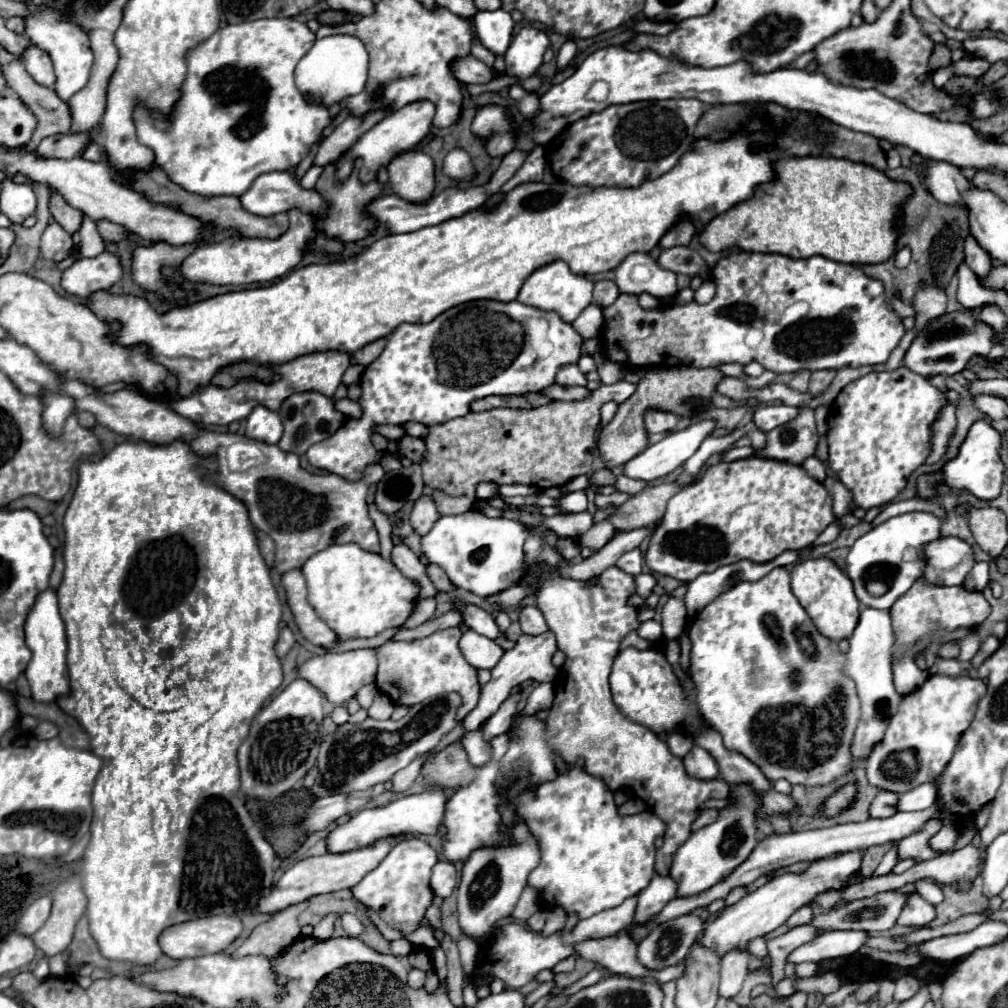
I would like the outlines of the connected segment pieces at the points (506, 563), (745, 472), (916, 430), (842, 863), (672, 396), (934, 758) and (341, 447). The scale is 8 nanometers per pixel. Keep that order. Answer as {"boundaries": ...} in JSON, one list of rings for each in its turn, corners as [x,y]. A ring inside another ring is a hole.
{"boundaries":[[[[468,510],[458,516],[440,516],[432,530],[422,536],[420,548],[428,562],[440,564],[446,570],[452,584],[486,598],[516,584],[528,568],[522,550],[528,532],[528,526],[520,522],[486,518],[480,510]]],[[[750,456],[750,458],[744,458],[744,460],[734,460],[734,462],[720,462],[720,464],[714,464],[714,466],[708,466],[706,472],[702,474],[700,480],[688,484],[686,488],[682,488],[678,494],[674,494],[670,500],[668,500],[668,506],[666,506],[666,512],[664,516],[660,518],[658,526],[654,528],[654,532],[650,534],[650,544],[648,544],[648,550],[644,552],[644,562],[648,566],[648,570],[652,574],[664,574],[664,576],[670,576],[670,578],[676,578],[680,582],[692,582],[696,576],[700,576],[702,572],[714,572],[716,568],[720,566],[726,566],[726,564],[734,564],[738,560],[752,560],[752,562],[770,562],[774,560],[776,556],[780,556],[782,552],[786,550],[800,550],[800,548],[806,548],[810,546],[818,534],[830,524],[834,522],[836,516],[832,512],[832,498],[828,494],[828,490],[824,488],[822,482],[810,478],[802,466],[796,466],[796,464],[790,464],[790,462],[776,462],[772,458],[762,458],[762,456]]],[[[900,366],[892,372],[870,372],[840,390],[828,414],[828,466],[852,492],[854,506],[864,510],[872,506],[886,506],[904,490],[908,476],[928,458],[928,440],[932,434],[930,426],[938,416],[938,410],[946,402],[958,404],[958,392],[948,390],[944,394],[938,388],[934,388],[926,378],[920,378],[920,374],[912,374],[912,370],[908,370],[906,366]]],[[[844,852],[834,858],[820,858],[814,860],[806,870],[802,872],[786,872],[774,876],[770,882],[766,882],[762,888],[754,890],[746,898],[742,898],[738,904],[728,906],[720,912],[720,916],[704,928],[700,942],[704,946],[710,946],[720,956],[724,956],[732,948],[746,950],[748,942],[756,936],[766,936],[768,932],[776,930],[780,924],[784,924],[798,908],[812,902],[812,898],[820,896],[824,890],[842,890],[846,882],[860,872],[864,860],[864,852]]],[[[674,366],[674,368],[646,370],[640,382],[636,384],[636,392],[618,406],[614,418],[600,430],[598,448],[606,466],[608,468],[624,466],[630,458],[646,450],[648,432],[644,426],[644,414],[648,410],[664,410],[664,412],[674,412],[676,416],[682,416],[682,418],[694,418],[712,406],[712,394],[716,392],[716,386],[722,378],[724,374],[718,368]]],[[[930,676],[918,690],[904,696],[898,714],[890,720],[884,738],[872,746],[866,758],[870,786],[904,794],[918,784],[936,780],[950,762],[962,732],[970,726],[978,700],[986,694],[982,680],[966,676]]],[[[474,300],[454,306],[428,324],[400,324],[390,336],[384,352],[366,366],[362,374],[362,398],[364,410],[360,420],[348,420],[332,438],[318,442],[308,450],[306,458],[314,468],[338,474],[346,480],[360,480],[368,464],[376,464],[382,452],[370,444],[374,424],[404,424],[420,422],[426,426],[448,422],[456,416],[464,416],[470,410],[470,402],[486,396],[512,396],[540,392],[554,384],[556,370],[564,364],[578,362],[582,336],[566,324],[556,312],[544,312],[534,306],[526,306],[518,300],[496,302],[496,300]]]]}

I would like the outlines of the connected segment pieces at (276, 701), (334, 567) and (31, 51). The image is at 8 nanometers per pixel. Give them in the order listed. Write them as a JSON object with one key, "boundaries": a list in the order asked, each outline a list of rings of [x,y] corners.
{"boundaries":[[[[296,678],[278,692],[252,720],[248,738],[238,748],[240,790],[244,796],[274,800],[290,790],[316,766],[322,742],[322,694],[304,678]]],[[[330,544],[328,548],[308,558],[308,562],[302,566],[302,574],[308,586],[310,606],[336,632],[338,642],[344,642],[350,638],[372,638],[388,628],[404,626],[420,594],[418,582],[402,576],[400,570],[390,560],[384,560],[380,554],[374,554],[374,552],[366,552],[356,544]]],[[[30,46],[24,54],[24,66],[28,70],[28,74],[42,86],[52,86],[56,82],[54,76],[54,68],[52,68],[52,60],[48,58],[48,54],[44,50],[40,50],[38,46]]]]}

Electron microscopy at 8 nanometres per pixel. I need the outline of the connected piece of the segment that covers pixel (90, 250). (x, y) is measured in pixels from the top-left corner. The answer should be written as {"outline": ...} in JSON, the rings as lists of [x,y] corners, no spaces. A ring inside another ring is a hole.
{"outline":[[[88,216],[82,218],[82,226],[80,226],[80,252],[82,256],[86,258],[92,258],[92,256],[98,256],[104,252],[104,240],[100,238],[98,230],[96,230],[96,222]]]}

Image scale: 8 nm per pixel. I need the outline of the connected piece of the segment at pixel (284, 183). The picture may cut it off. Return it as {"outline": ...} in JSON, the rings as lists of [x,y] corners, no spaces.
{"outline":[[[288,170],[260,174],[250,190],[240,196],[240,204],[256,216],[274,216],[278,212],[288,212],[290,208],[314,214],[322,212],[322,198],[318,192],[304,190]]]}

